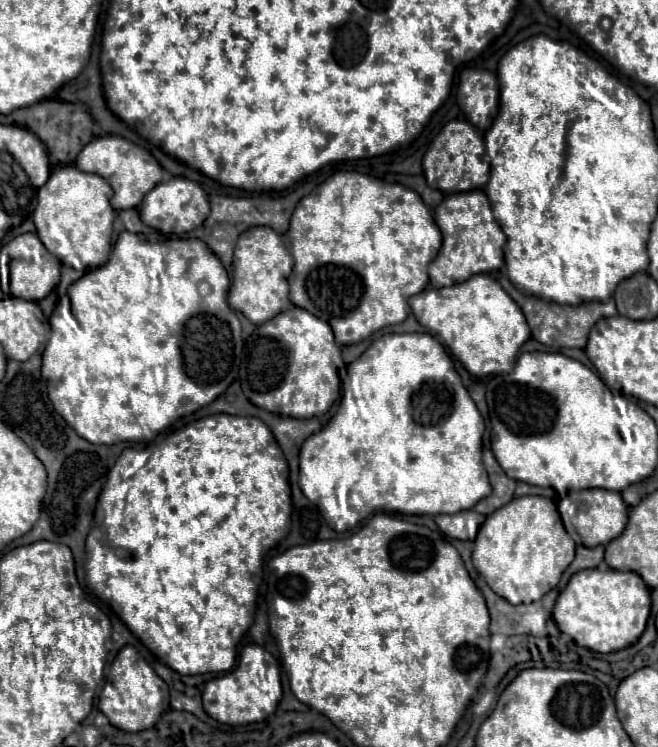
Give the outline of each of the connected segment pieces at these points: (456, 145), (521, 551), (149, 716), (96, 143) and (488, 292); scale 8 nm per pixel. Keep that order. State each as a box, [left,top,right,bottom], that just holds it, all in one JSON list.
[[423,119,489,193],[472,495,575,605],[99,645,167,731],[75,135,163,209],[409,275,529,375]]

